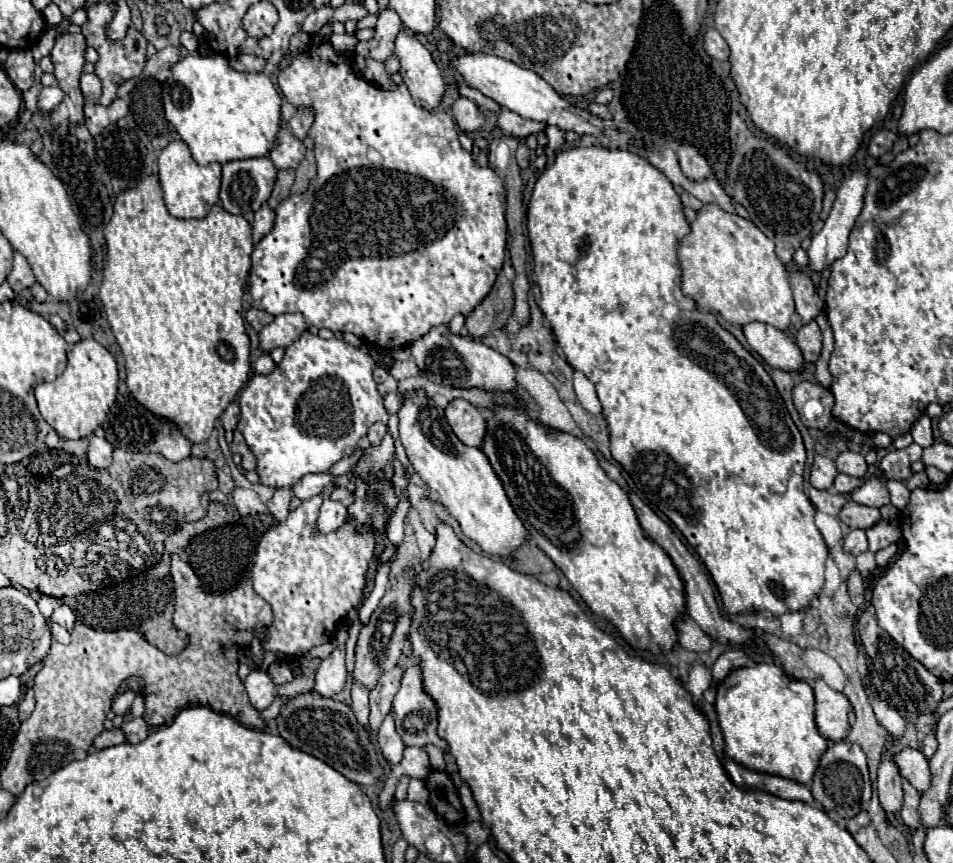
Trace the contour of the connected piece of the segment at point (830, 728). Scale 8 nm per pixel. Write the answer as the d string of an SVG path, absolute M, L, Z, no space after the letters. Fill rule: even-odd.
M816 680L814 684L816 696L816 726L820 734L828 740L844 740L848 724L850 702L844 694L832 690L824 680Z

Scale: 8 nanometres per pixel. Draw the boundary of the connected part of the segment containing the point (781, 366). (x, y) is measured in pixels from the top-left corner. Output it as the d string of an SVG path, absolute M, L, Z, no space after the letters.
M750 322L742 330L752 350L756 350L768 366L786 372L794 372L802 368L804 364L802 352L786 336L786 332L762 322Z

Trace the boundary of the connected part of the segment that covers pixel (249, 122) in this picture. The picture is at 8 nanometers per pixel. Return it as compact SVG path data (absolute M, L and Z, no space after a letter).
M188 54L170 68L170 78L162 84L162 104L170 126L176 128L180 138L190 148L194 162L200 166L212 162L230 162L256 156L268 156L274 146L276 132L280 128L280 94L276 92L270 76L266 72L236 72L230 68L228 60L220 54L212 56L192 56Z

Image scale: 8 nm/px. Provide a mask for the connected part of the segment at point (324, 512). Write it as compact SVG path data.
M324 498L320 506L320 516L314 526L314 534L330 534L338 530L344 522L346 522L346 506L330 498Z

